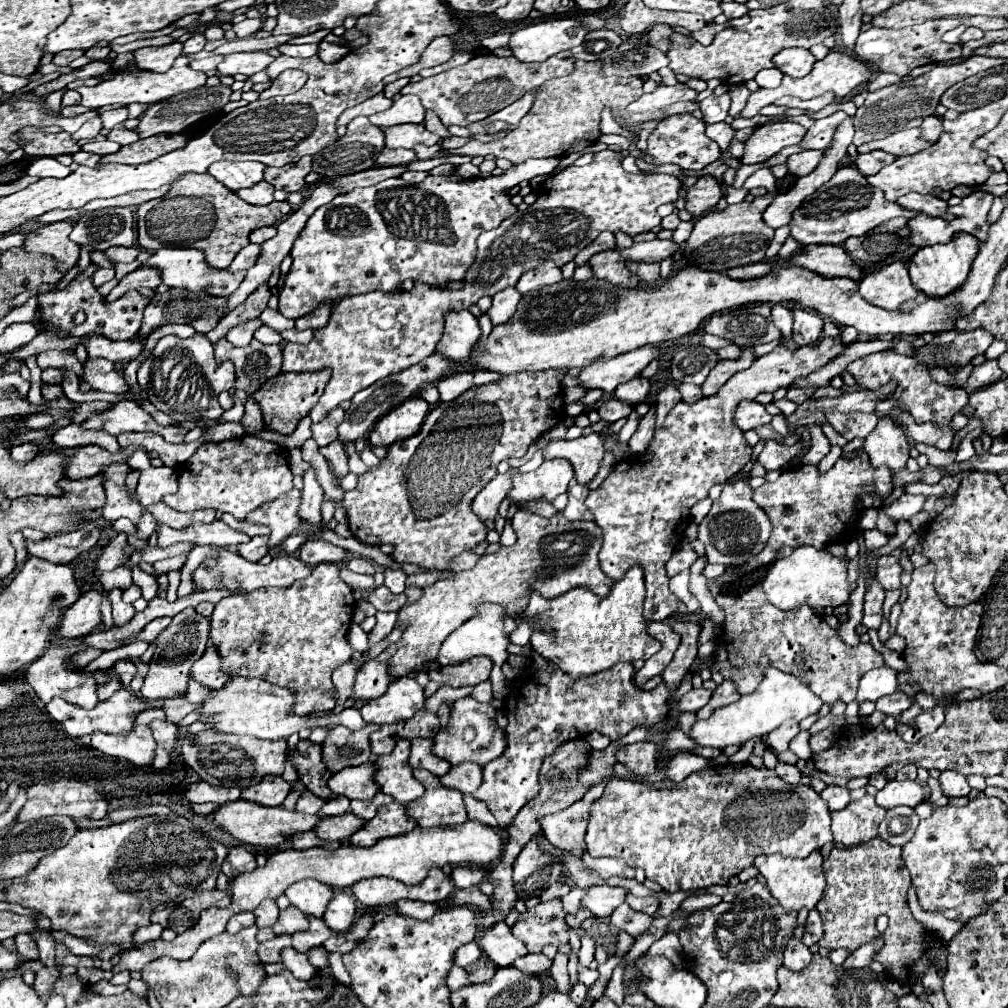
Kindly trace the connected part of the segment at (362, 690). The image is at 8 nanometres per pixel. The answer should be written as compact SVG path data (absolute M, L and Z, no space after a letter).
M401 642L391 644L391 646L389 646L387 650L383 650L377 658L367 660L367 662L363 664L363 668L357 670L349 698L367 702L367 700L379 698L379 696L387 690L387 686L389 686L391 680L393 680L393 678L387 674L387 660L393 656L393 652L395 652L399 646L401 646Z

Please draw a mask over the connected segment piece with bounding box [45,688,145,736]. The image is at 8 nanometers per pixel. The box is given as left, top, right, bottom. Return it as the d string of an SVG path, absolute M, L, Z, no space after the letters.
M119 688L109 700L97 702L97 706L91 708L91 710L79 708L79 706L75 706L75 704L65 702L65 700L51 700L51 702L45 706L47 714L49 714L53 720L57 720L57 722L65 728L65 732L67 732L69 736L83 736L83 734L91 734L91 732L95 732L95 730L109 732L109 734L127 734L127 732L131 732L133 726L135 726L133 720L129 718L129 714L137 714L137 712L143 710L143 708L145 708L145 702L141 702L141 700L139 700L131 690L127 690L127 688Z

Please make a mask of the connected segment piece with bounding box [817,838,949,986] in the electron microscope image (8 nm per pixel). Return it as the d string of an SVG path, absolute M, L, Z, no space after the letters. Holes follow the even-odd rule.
M881 838L849 848L833 848L829 858L825 858L823 868L827 868L827 888L823 900L817 904L817 910L823 918L825 936L819 940L819 946L827 950L847 948L853 952L859 946L881 938L883 948L873 958L885 966L891 980L913 986L923 980L931 966L935 966L937 974L943 976L949 946L917 922L909 910L907 890L911 888L911 880L901 860L901 848L889 846ZM881 914L889 918L889 926L883 934L875 928L875 920Z

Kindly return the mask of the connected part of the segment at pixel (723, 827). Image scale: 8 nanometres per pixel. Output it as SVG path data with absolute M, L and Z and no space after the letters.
M749 762L703 768L699 772L693 772L691 776L687 776L683 782L679 782L675 788L669 788L669 790L649 788L649 786L633 782L633 780L611 780L605 786L603 796L591 808L591 820L589 820L587 836L585 836L587 852L591 856L617 856L617 858L623 858L631 868L643 868L645 874L647 874L647 880L657 882L665 892L679 892L679 890L687 892L687 890L707 888L707 886L713 886L713 884L725 886L731 876L737 876L743 868L751 866L755 856L759 856L759 854L775 854L775 852L779 852L779 854L785 854L785 856L805 858L813 850L821 850L821 846L827 844L827 842L833 842L833 834L831 834L831 812L829 812L825 800L821 800L821 796L815 794L815 790L811 786L807 786L807 784L797 784L797 786L785 784L775 774L775 770L767 770L765 766L763 768L755 768Z

